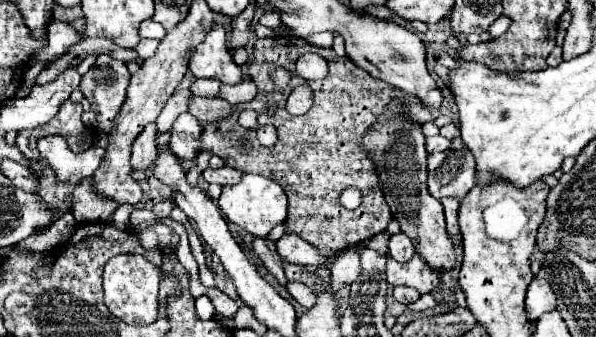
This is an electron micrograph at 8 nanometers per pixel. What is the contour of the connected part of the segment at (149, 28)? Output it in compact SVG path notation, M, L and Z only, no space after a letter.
M148 19L148 21L142 21L140 23L138 35L140 37L150 37L150 39L162 39L166 35L166 31L164 31L164 27L160 27L160 23Z

